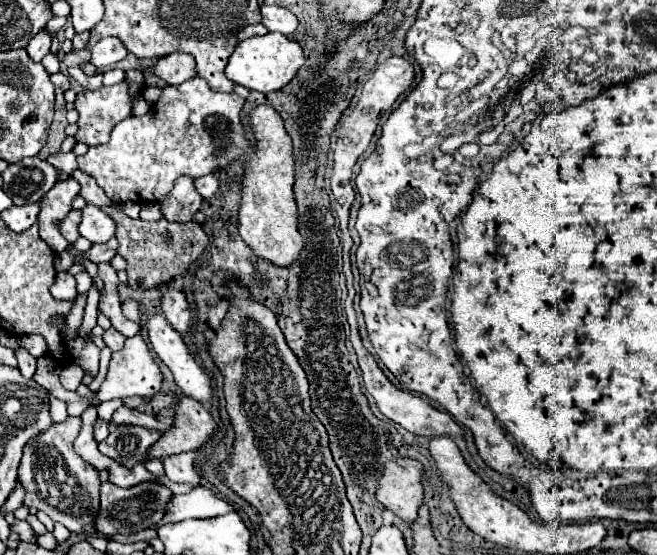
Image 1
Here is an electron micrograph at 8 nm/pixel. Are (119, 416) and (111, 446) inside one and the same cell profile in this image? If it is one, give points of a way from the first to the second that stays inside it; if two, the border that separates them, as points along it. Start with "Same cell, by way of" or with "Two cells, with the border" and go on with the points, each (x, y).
Two cells, with the border (111, 426), (139, 425), (140, 427), (145, 427), (149, 430), (158, 431), (158, 433), (161, 434)

